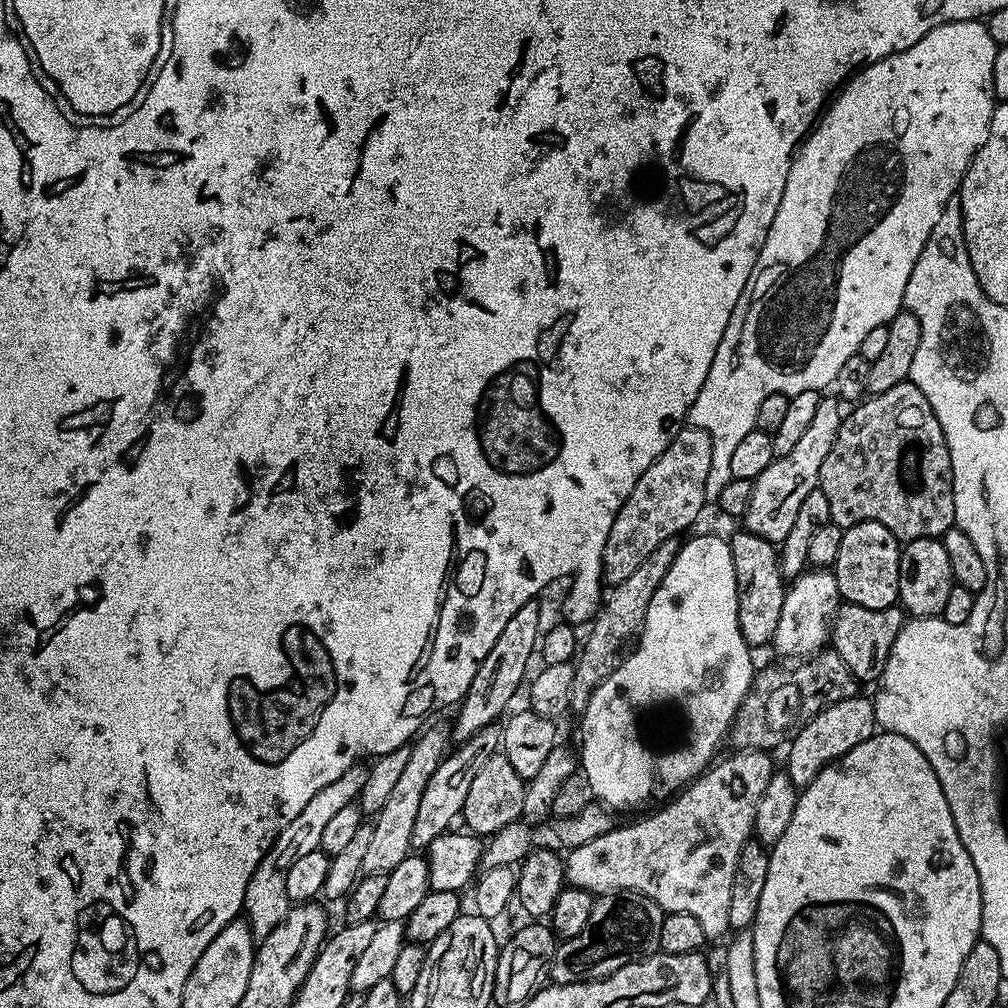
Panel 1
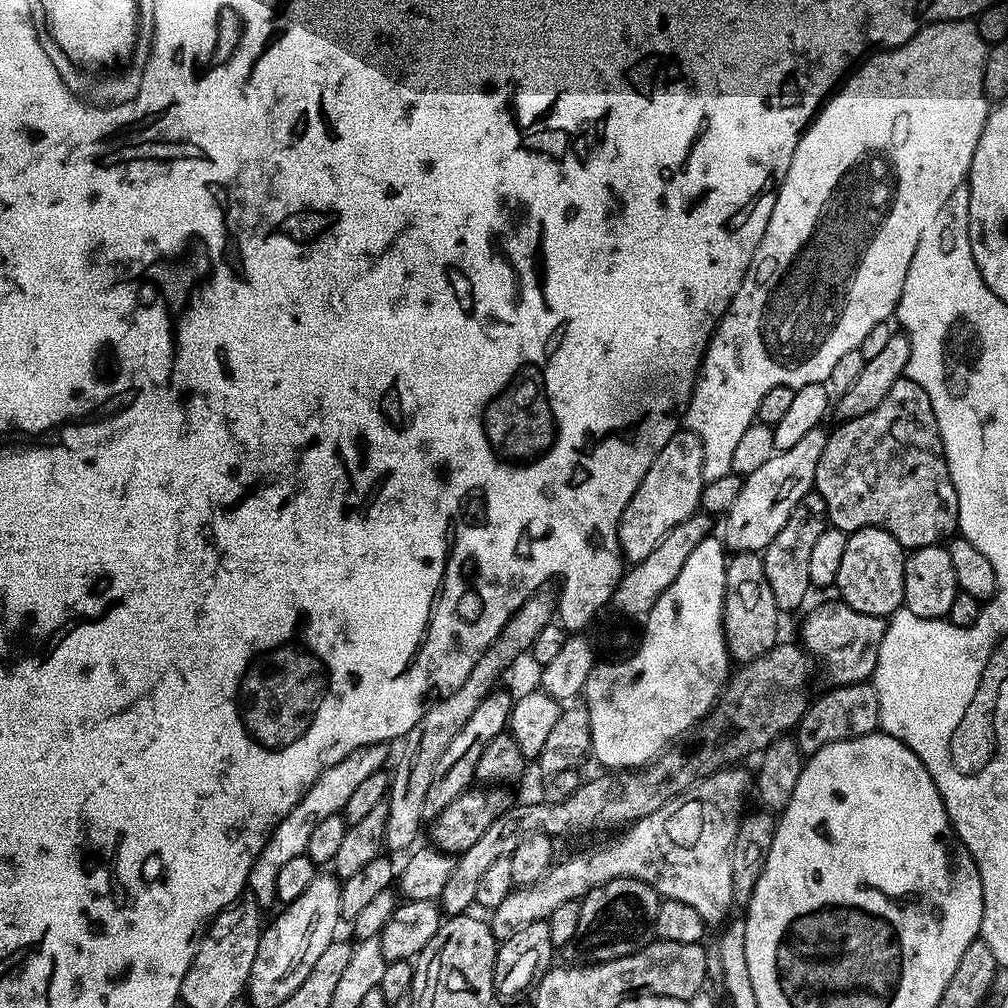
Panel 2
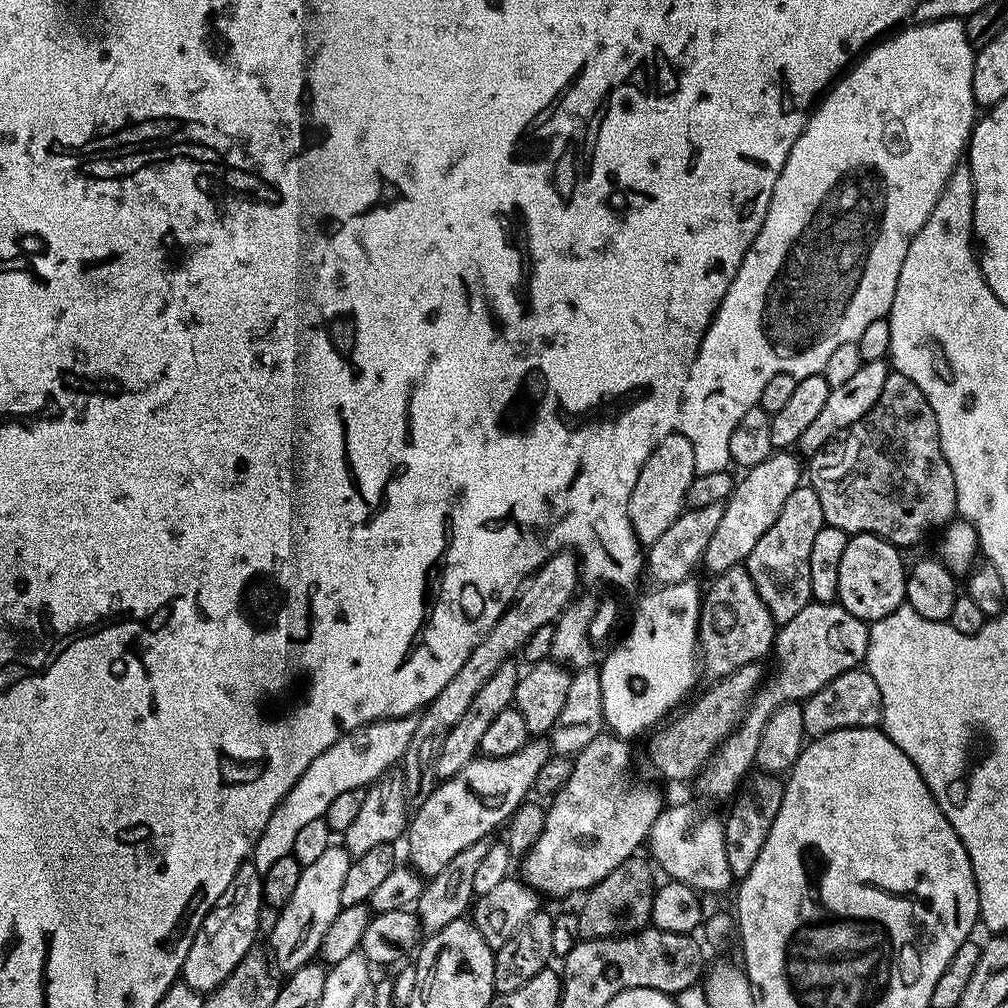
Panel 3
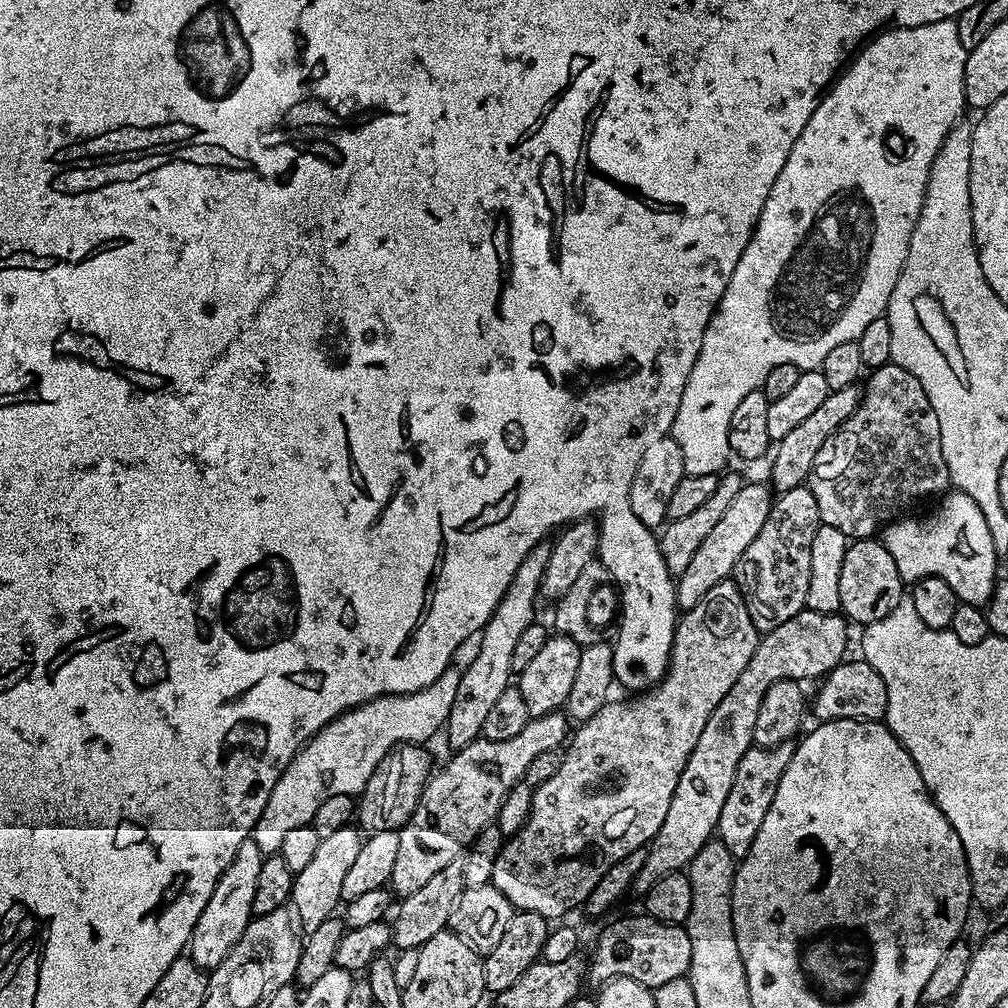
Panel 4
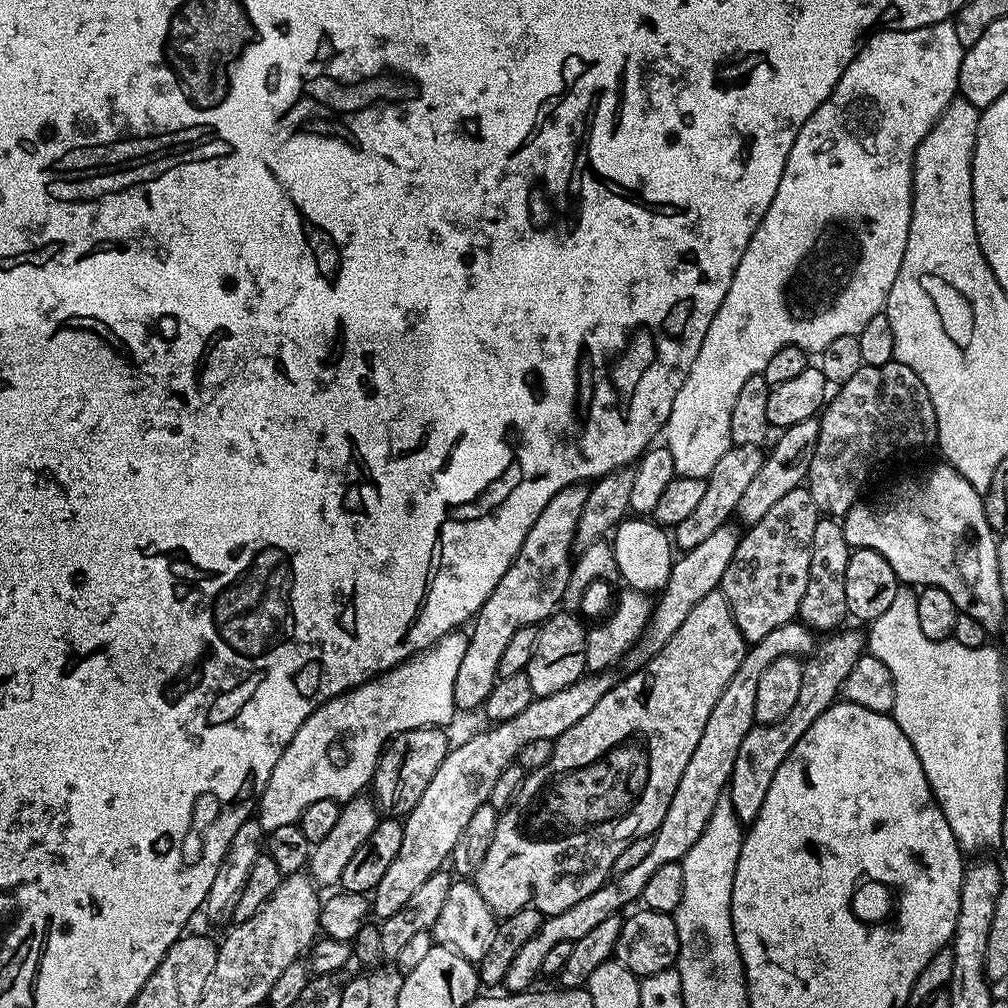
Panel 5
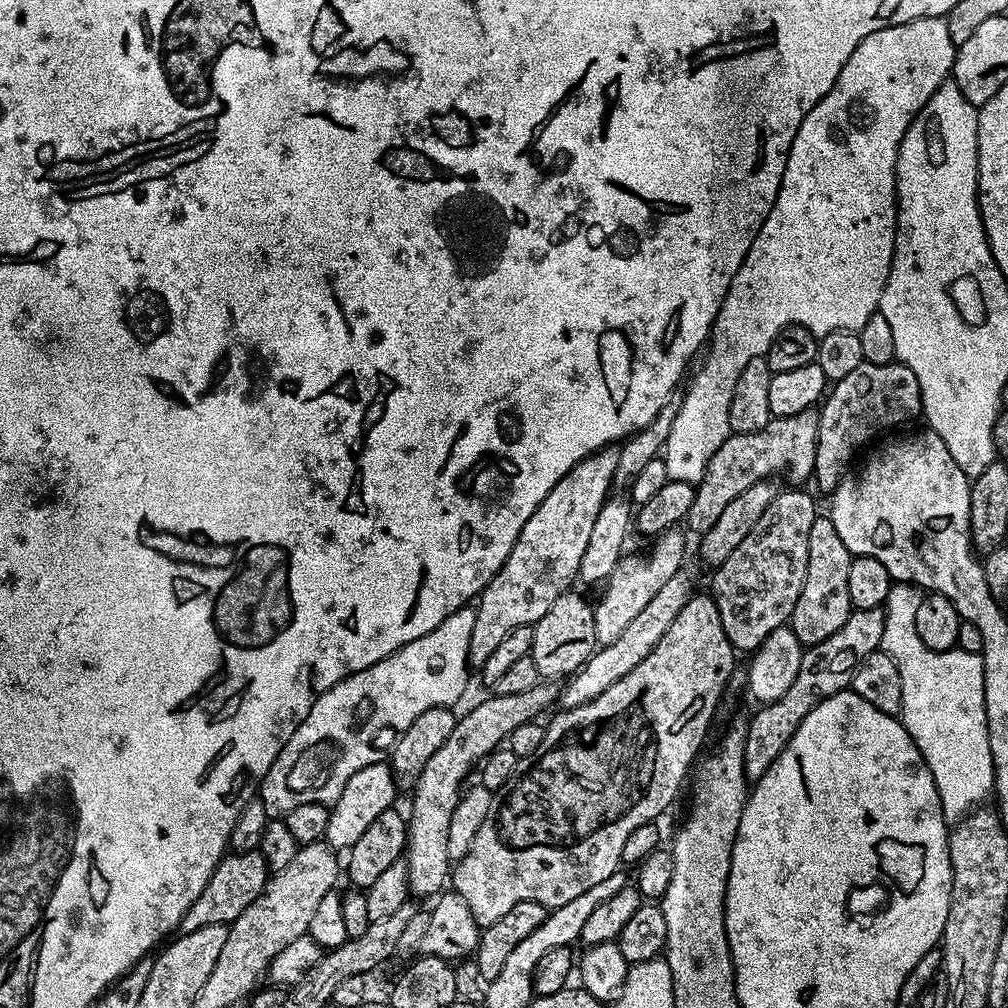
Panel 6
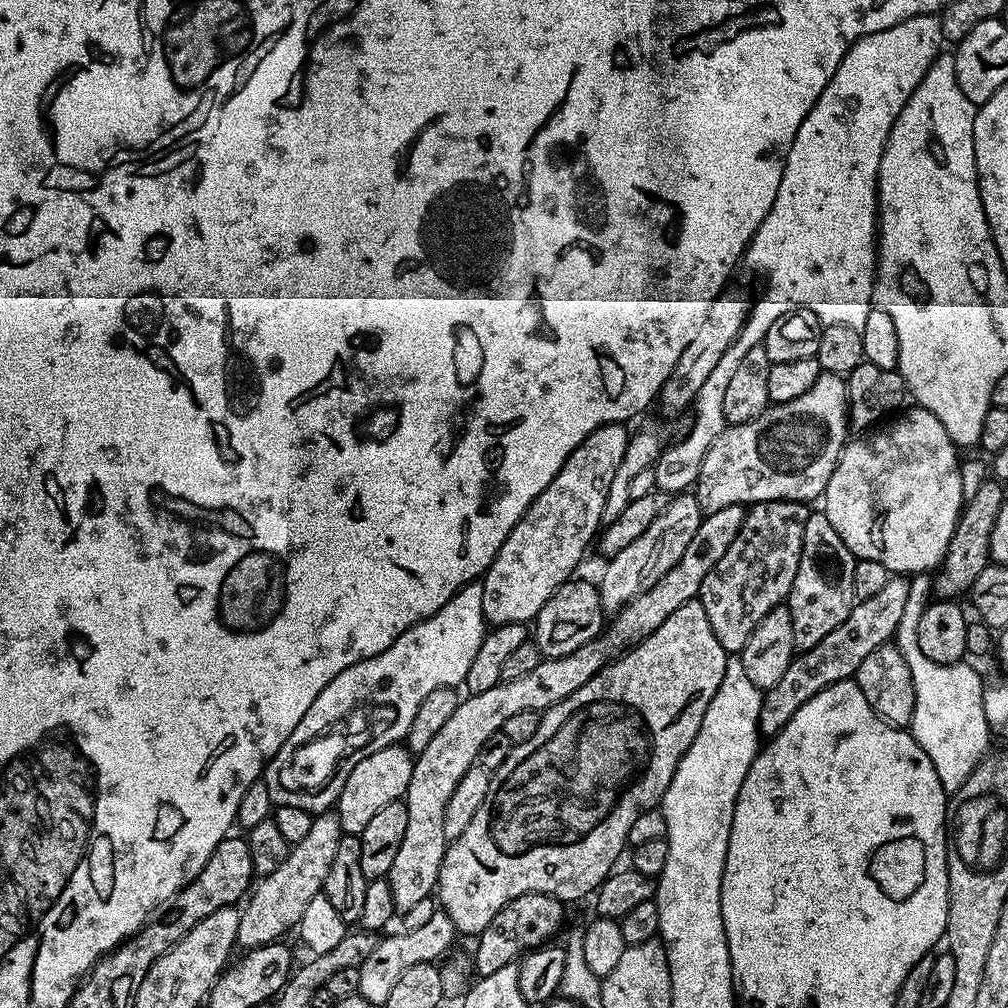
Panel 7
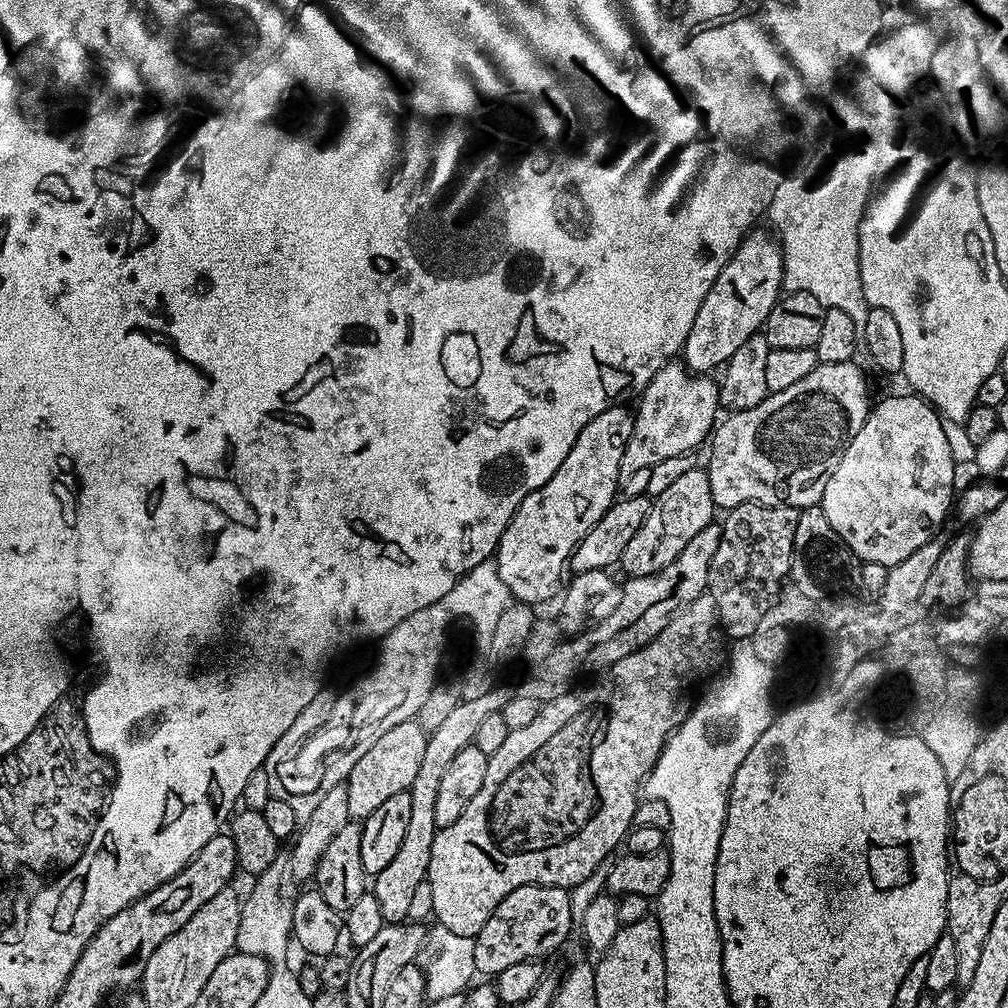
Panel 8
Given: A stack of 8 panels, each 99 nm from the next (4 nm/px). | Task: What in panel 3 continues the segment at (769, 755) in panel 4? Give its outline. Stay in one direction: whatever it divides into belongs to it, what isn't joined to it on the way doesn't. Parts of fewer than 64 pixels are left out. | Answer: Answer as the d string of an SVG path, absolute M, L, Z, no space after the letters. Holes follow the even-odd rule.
M757 771L745 779L731 801L732 809L723 817L724 841L726 862L730 862L730 870L737 881L744 880L754 862L758 862L758 854L762 854L762 846L766 846L766 837L770 835L770 826L774 826L774 818L778 818L783 793L784 780L779 775Z

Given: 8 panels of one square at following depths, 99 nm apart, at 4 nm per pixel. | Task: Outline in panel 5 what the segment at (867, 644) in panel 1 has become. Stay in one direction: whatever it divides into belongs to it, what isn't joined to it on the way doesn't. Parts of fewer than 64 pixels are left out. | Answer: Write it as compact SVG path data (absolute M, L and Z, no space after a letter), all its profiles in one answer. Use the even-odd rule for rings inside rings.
M800 623L783 624L778 626L778 630L770 630L766 638L745 651L742 666L734 670L734 678L730 678L726 690L722 690L722 698L718 698L714 710L710 710L706 730L702 730L702 739L698 741L694 754L690 754L690 762L678 782L678 790L674 790L674 798L670 798L666 818L652 836L650 851L644 855L642 862L630 866L630 870L615 873L605 880L602 887L594 890L594 894L586 894L582 902L574 902L570 910L562 910L562 914L554 914L542 922L538 934L534 934L534 938L530 938L530 942L526 942L522 950L518 950L514 962L510 962L510 970L506 970L502 984L503 987L508 987L505 989L509 993L523 992L533 987L532 979L541 975L542 962L547 952L558 946L558 942L573 944L578 938L583 938L593 926L599 926L604 919L620 916L623 908L631 909L631 904L635 905L639 901L642 889L654 874L654 870L666 866L666 862L683 860L690 846L694 846L694 842L702 838L702 830L706 830L706 822L710 822L710 814L714 812L718 798L727 789L728 780L734 770L734 758L738 758L738 746L742 746L742 738L746 738L748 731L756 724L754 698L758 695L758 678L762 678L766 666L770 666L770 662L774 662L779 656L804 658L818 643L817 637L812 637L811 630Z

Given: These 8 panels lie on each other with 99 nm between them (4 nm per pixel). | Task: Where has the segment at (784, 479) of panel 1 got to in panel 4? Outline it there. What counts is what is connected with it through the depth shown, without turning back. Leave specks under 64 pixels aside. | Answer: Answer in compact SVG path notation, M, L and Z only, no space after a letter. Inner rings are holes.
M745 483L740 487L734 502L726 506L726 514L722 514L722 519L714 526L714 530L710 530L708 537L702 541L702 546L698 546L690 566L682 570L674 584L676 606L681 613L689 612L694 606L698 606L698 602L702 602L702 598L706 598L706 594L710 594L714 586L729 579L735 573L738 558L746 554L746 546L750 546L754 538L758 538L758 530L762 530L774 499L769 485L764 484Z

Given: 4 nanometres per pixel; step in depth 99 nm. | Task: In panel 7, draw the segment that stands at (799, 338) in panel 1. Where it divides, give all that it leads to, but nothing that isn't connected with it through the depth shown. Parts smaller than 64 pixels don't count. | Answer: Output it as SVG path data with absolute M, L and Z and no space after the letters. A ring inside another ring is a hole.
M932 14L915 16L898 26L890 26L886 30L863 36L844 55L826 90L822 90L810 114L806 114L802 126L798 126L798 134L784 163L782 182L778 186L774 206L770 206L770 214L766 214L762 226L758 226L758 230L752 235L752 241L748 243L748 251L743 258L745 265L749 264L754 271L768 276L768 289L757 304L751 305L748 321L742 326L738 338L730 346L730 350L722 354L721 361L706 378L702 390L698 390L694 405L696 417L692 420L692 429L688 436L682 437L680 444L671 443L665 447L656 459L654 467L659 491L684 494L695 485L702 470L702 458L706 458L706 450L714 446L714 438L718 438L718 434L722 434L726 427L722 401L726 398L726 386L730 383L731 376L738 371L738 365L749 350L763 345L766 330L770 330L770 326L774 326L774 322L782 318L782 314L791 312L793 308L809 308L814 310L814 314L818 314L820 323L825 326L845 324L858 329L866 326L866 314L870 314L874 307L878 271L876 180L880 176L882 154L884 147L888 145L888 137L892 135L892 127L896 125L906 102L930 70L936 57L941 55L940 44L942 45L943 40L939 19Z

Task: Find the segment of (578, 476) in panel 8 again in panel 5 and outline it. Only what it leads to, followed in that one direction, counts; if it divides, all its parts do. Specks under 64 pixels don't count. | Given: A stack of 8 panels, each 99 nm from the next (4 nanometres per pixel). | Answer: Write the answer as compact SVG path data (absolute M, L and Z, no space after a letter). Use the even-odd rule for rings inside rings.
M578 483L558 490L558 494L546 502L542 514L534 518L534 526L530 526L530 534L526 534L514 562L510 562L498 586L494 586L494 594L490 594L476 612L470 624L472 632L467 633L466 654L462 654L458 675L454 678L454 702L461 713L471 708L479 709L486 702L490 690L494 690L498 662L510 638L526 626L539 625L561 607L574 563L574 534L587 497L588 488Z

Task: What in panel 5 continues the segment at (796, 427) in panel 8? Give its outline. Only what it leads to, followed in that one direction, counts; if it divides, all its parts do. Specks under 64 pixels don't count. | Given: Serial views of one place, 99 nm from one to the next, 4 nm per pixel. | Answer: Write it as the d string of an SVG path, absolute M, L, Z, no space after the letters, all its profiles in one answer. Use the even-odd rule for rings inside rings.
M735 445L718 458L718 463L714 465L714 470L706 477L706 491L697 508L690 513L690 518L683 522L678 522L674 529L674 544L681 553L694 550L694 546L700 545L714 530L718 530L733 519L738 498L746 491L746 486L750 486L750 481L754 479L754 474L764 465L765 453L757 446Z

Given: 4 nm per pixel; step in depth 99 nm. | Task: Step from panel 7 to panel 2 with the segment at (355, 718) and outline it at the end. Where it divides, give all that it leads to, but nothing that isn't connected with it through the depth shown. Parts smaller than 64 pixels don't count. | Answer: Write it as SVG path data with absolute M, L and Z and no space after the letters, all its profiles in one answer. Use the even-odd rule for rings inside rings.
M371 744L354 750L349 756L342 758L342 762L330 766L330 770L322 773L314 782L314 786L306 790L298 806L294 806L294 810L290 810L290 814L276 827L268 837L268 841L264 843L264 849L252 863L252 869L248 875L247 891L256 899L257 904L267 906L267 904L277 903L278 870L282 870L282 866L290 862L290 858L298 858L307 853L310 834L314 826L318 826L322 818L330 818L343 813L346 801L349 800L350 794L354 794L358 782L363 782L365 778L370 778L370 774L381 771L385 767L388 750L390 750L388 744Z

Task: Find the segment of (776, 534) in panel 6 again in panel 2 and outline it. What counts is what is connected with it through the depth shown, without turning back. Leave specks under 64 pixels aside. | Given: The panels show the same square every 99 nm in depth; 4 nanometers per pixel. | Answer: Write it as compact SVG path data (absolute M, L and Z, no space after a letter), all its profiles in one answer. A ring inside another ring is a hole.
M813 490L801 498L798 506L794 506L794 514L790 514L786 526L782 526L774 542L764 548L766 582L770 582L770 594L774 594L774 602L781 613L787 614L802 607L810 593L810 549L826 527L829 527L826 502L822 494Z

